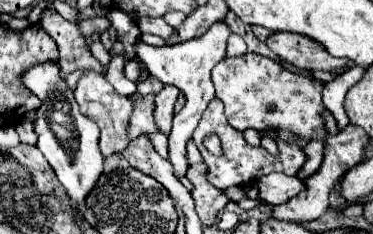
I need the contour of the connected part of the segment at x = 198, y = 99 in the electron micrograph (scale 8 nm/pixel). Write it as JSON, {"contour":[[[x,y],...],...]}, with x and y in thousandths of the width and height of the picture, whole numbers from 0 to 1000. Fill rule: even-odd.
{"contour":[[[576,98],[576,107],[560,115],[560,132],[544,158],[507,167],[507,175],[496,175],[485,192],[410,201],[410,192],[394,192],[394,184],[378,184],[378,175],[362,184],[362,226],[394,278],[399,312],[416,338],[426,338],[437,363],[469,363],[475,380],[485,380],[496,423],[501,423],[491,466],[464,500],[464,551],[453,568],[453,688],[458,688],[458,705],[469,722],[469,756],[475,765],[496,756],[496,739],[507,722],[496,620],[501,620],[507,585],[517,577],[517,560],[523,560],[523,543],[534,526],[539,483],[550,474],[560,432],[576,415],[576,372],[571,372],[571,346],[566,346],[566,295],[592,252],[603,252],[603,192],[609,192],[609,158],[614,150],[619,150],[619,124],[603,98]]]}

